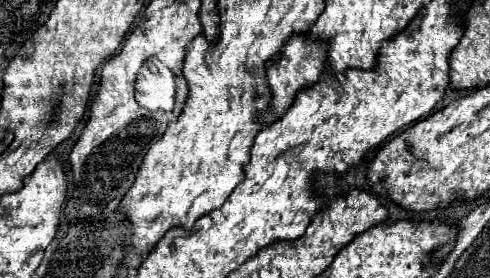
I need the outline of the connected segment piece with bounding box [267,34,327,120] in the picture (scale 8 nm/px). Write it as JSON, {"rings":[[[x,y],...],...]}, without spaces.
{"rings":[[[299,34],[299,36],[291,36],[291,40],[287,40],[287,44],[283,46],[283,52],[279,52],[279,56],[275,56],[275,60],[271,60],[267,64],[269,88],[273,94],[271,108],[273,108],[273,114],[277,120],[289,110],[289,106],[293,104],[299,90],[311,88],[313,84],[317,84],[321,80],[323,70],[325,70],[325,58],[323,58],[325,50],[327,48],[321,42],[317,44],[317,42],[305,40],[305,34]]]}

